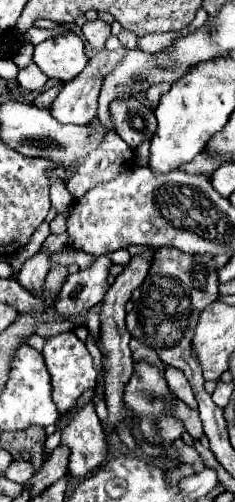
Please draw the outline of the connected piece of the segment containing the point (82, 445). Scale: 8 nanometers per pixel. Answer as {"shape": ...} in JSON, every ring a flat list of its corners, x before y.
{"shape":[[75,406,71,412,61,416,59,426,61,444,67,444,71,450,69,474,79,478,97,470,107,454,107,448,103,426,95,414,95,406]]}

